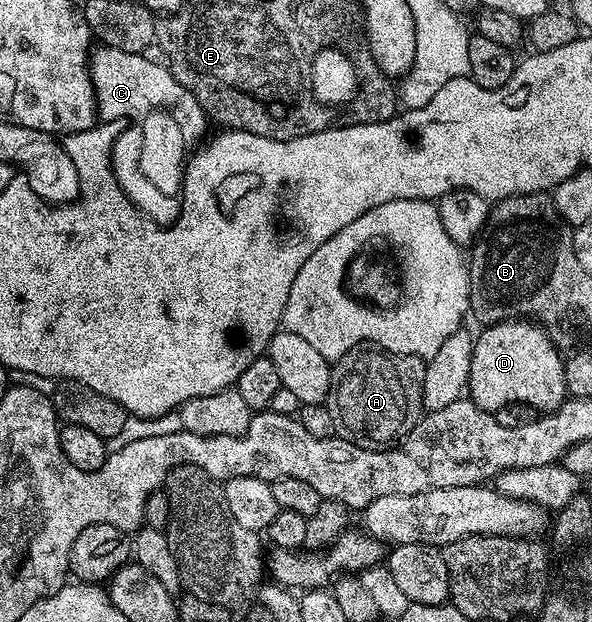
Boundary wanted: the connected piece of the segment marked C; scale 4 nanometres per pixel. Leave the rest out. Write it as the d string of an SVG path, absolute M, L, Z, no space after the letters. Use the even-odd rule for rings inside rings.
M100 45L90 55L89 69L95 89L95 109L100 119L139 120L151 111L167 111L180 125L187 140L201 137L209 127L207 113L199 101L173 77L170 70L145 60L142 54L121 52L112 46Z

